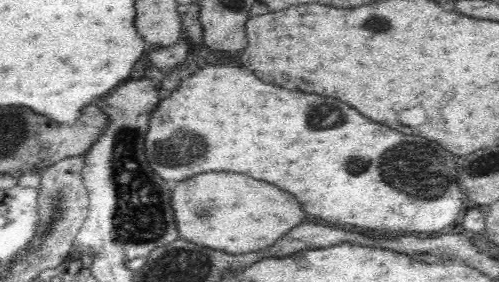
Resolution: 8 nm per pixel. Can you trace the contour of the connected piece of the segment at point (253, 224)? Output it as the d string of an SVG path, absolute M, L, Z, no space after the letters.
M208 172L194 180L176 184L172 200L182 236L226 254L248 254L270 248L274 240L280 240L306 220L306 212L296 196L276 188L274 184L236 172Z

